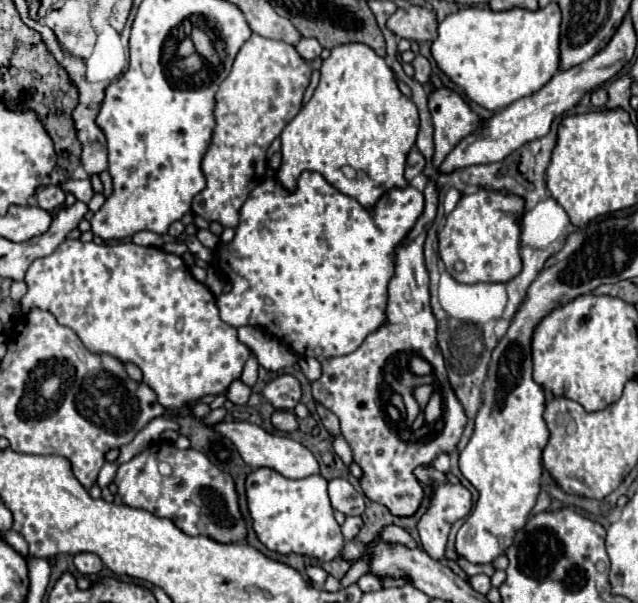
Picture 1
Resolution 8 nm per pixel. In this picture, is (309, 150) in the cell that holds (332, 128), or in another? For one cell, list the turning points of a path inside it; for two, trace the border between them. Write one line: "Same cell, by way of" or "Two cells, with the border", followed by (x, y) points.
Same cell, by way of (323, 144), (316, 147)

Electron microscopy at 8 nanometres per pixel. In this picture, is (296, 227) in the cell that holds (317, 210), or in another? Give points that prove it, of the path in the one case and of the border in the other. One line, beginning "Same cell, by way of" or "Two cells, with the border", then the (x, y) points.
Same cell, by way of (304, 216)

